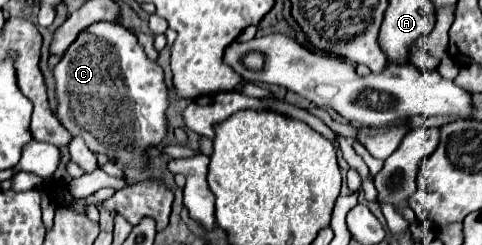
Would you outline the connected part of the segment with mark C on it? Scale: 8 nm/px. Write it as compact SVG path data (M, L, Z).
M98 22L88 26L78 34L78 38L64 52L62 60L54 68L56 82L56 118L70 132L72 138L82 138L92 152L102 152L110 160L116 160L122 168L148 168L146 150L150 146L158 146L164 142L168 134L168 118L166 110L170 104L168 86L164 82L164 70L158 62L150 60L144 48L138 44L138 38L132 30L122 26L120 22Z

